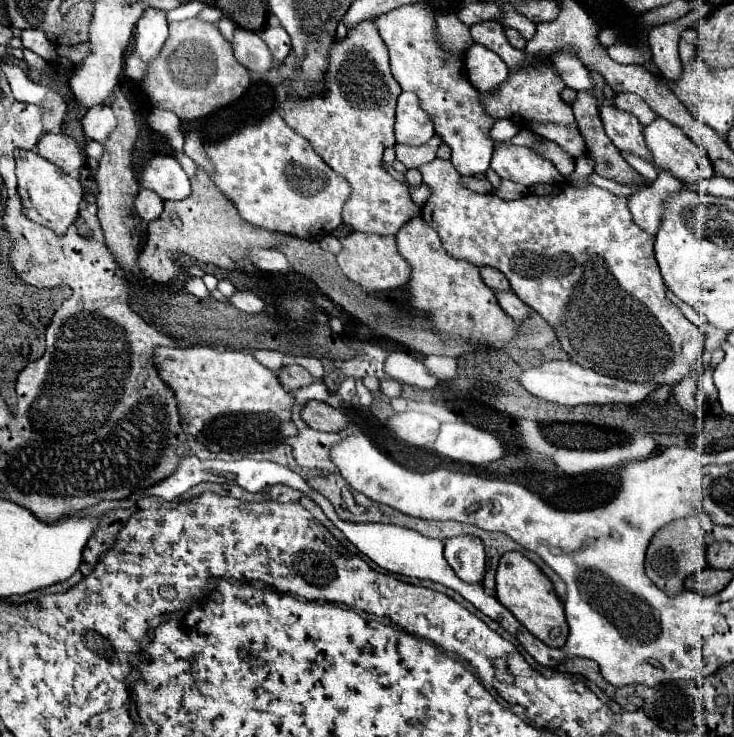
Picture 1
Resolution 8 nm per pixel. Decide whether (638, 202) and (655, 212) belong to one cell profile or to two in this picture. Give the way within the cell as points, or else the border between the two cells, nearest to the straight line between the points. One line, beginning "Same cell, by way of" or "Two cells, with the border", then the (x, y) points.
Same cell, by way of (653, 204)

